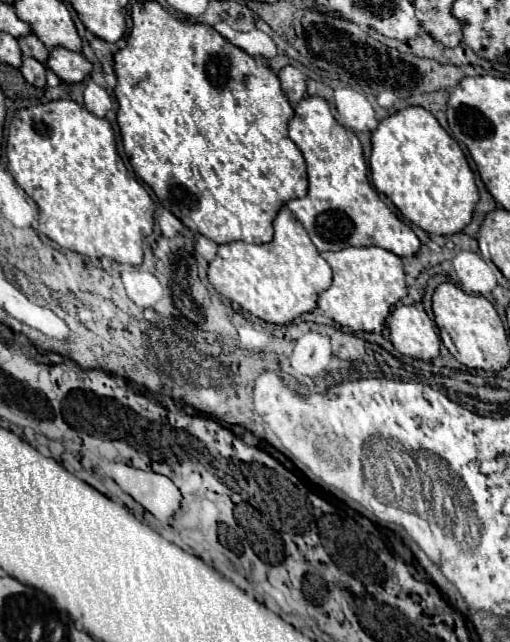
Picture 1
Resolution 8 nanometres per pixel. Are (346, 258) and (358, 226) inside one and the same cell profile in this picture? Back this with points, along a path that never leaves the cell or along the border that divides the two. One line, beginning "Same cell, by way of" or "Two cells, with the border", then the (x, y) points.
Two cells, with the border (320, 252), (337, 252), (347, 247), (377, 246), (387, 249), (387, 251), (392, 251), (395, 255), (402, 258)

